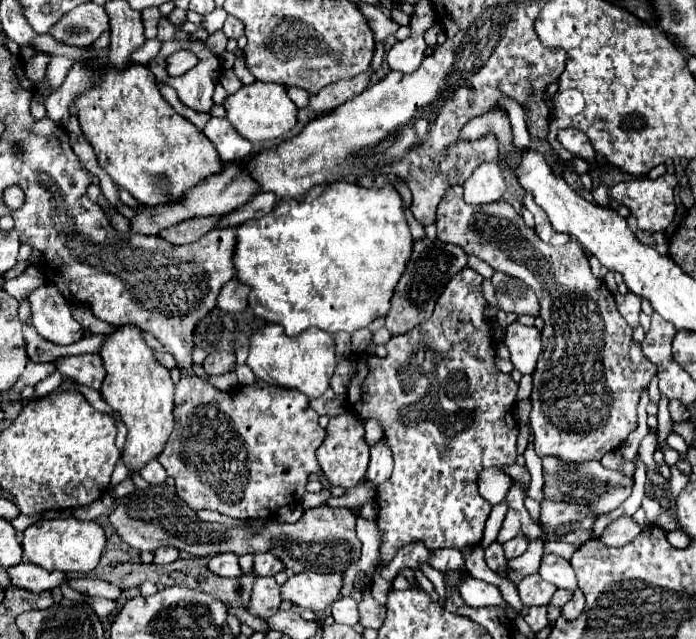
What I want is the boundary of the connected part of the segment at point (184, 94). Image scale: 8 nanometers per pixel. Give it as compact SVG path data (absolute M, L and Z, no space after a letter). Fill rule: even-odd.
M185 39L185 41L167 41L167 43L161 45L161 51L157 53L157 57L151 59L149 69L155 73L155 77L157 77L159 83L169 85L169 87L173 87L173 89L177 91L177 95L179 95L179 99L181 99L183 105L187 105L187 107L193 109L193 111L207 111L207 113L209 113L209 109L211 109L211 105L213 105L211 95L213 95L215 83L219 81L219 75L221 75L221 63L219 63L219 59L207 49L205 43L201 43L201 41L191 41L191 39ZM179 49L189 49L189 51L193 51L193 53L197 53L197 57L199 57L201 61L199 61L199 65L193 67L191 71L187 71L187 73L183 73L183 75L179 75L179 77L171 77L171 75L167 73L167 69L165 69L165 67L167 67L165 57L169 57L173 51L179 51Z

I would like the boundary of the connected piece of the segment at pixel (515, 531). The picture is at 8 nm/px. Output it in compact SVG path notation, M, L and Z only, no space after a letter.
M513 479L513 485L505 497L505 503L507 503L507 515L503 519L503 525L499 529L499 535L497 535L497 541L499 543L505 543L509 539L513 539L513 535L529 535L529 539L535 539L539 537L539 527L537 523L529 517L527 509L525 509L525 491L521 487L519 481Z

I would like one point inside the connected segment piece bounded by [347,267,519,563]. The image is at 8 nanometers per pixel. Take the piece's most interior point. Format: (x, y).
(443, 373)

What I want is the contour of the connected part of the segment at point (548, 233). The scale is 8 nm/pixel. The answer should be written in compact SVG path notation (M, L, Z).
M525 195L525 207L533 213L533 217L535 217L535 233L537 233L537 237L541 239L541 241L545 241L545 243L549 243L549 245L565 245L567 241L569 241L569 237L567 235L561 235L561 233L557 233L557 231L553 231L553 227L551 227L551 223L549 223L549 219L547 219L547 215L545 215L545 211L541 211L541 207L537 207L535 203L533 203L533 199L529 199L529 195Z

